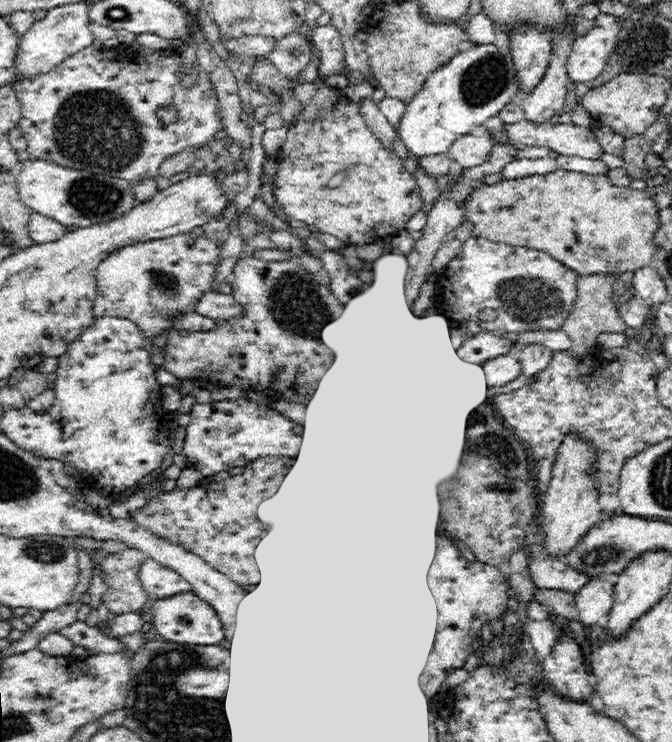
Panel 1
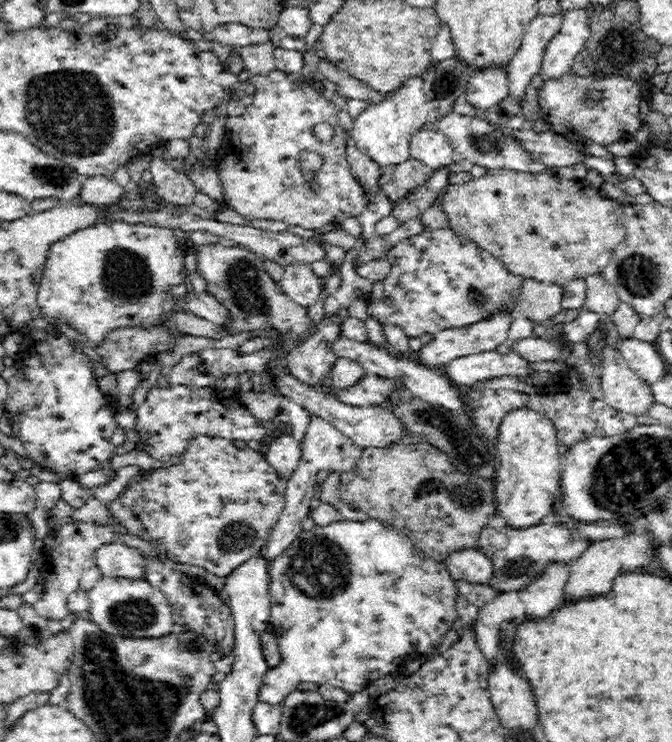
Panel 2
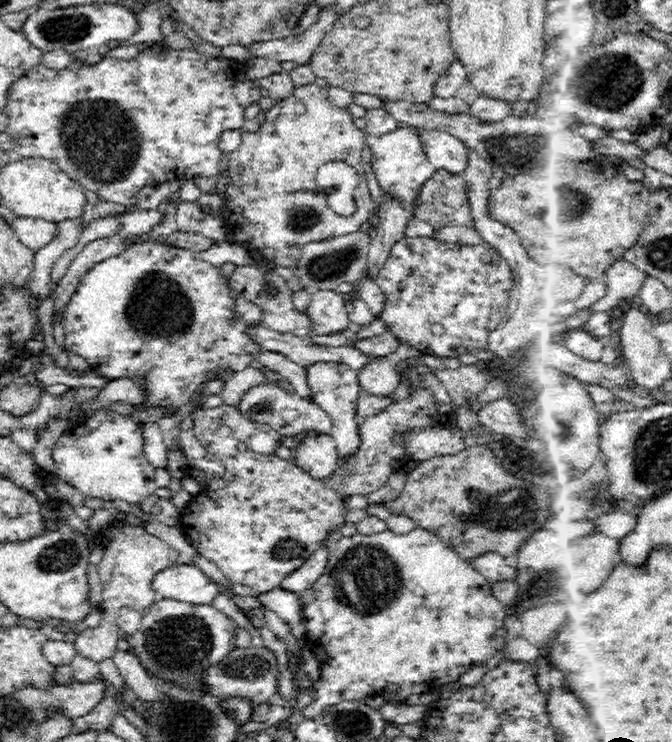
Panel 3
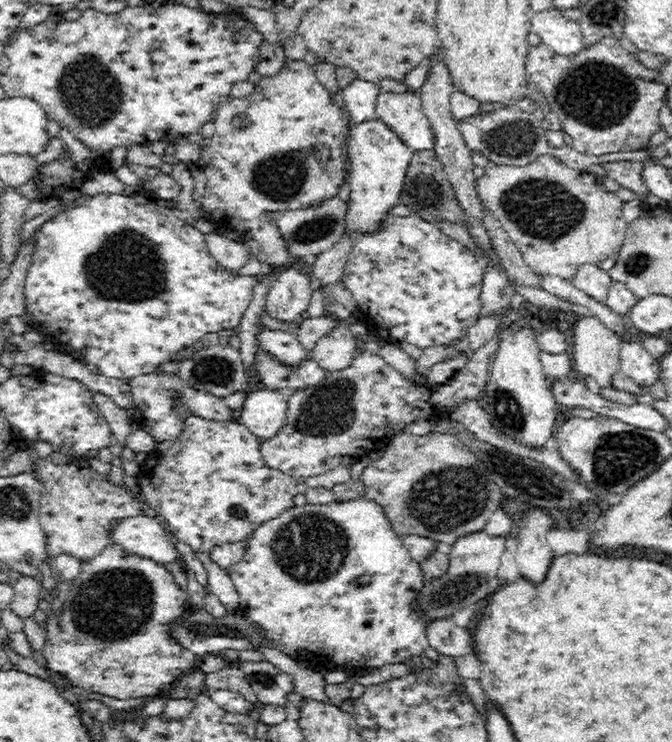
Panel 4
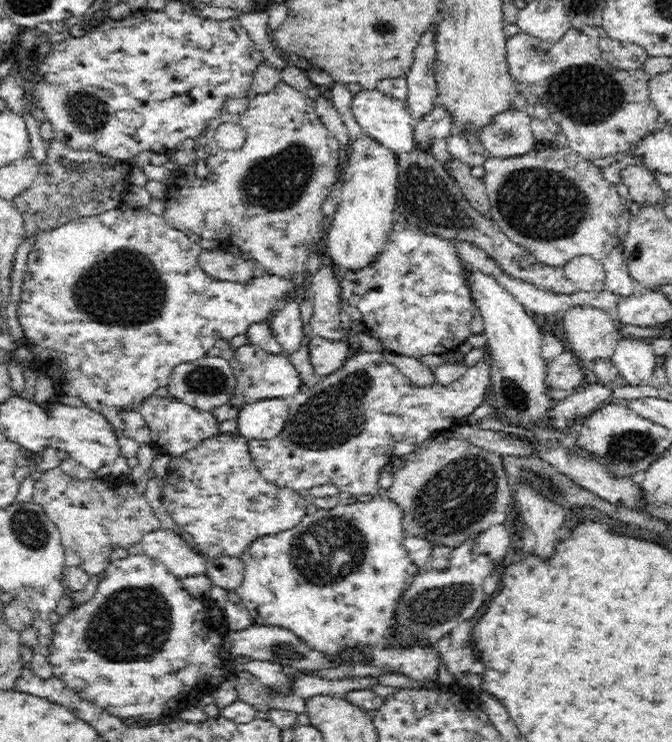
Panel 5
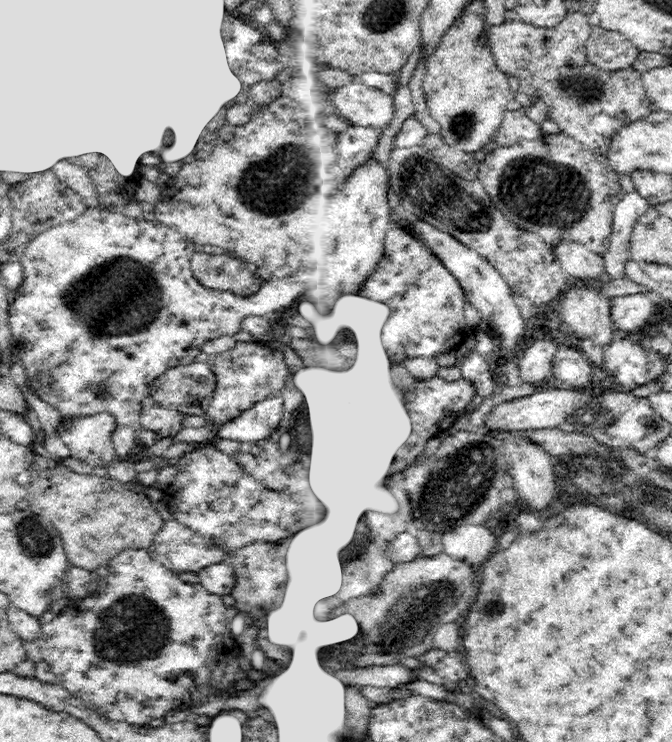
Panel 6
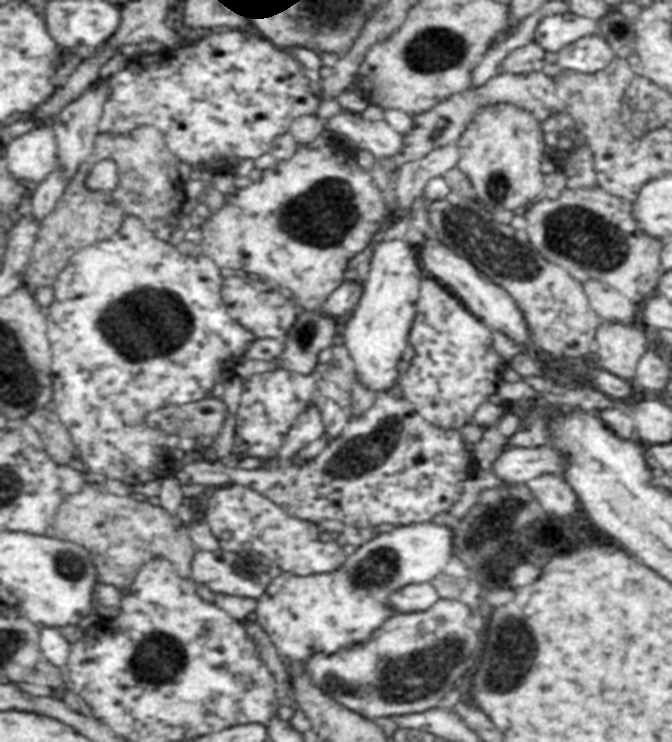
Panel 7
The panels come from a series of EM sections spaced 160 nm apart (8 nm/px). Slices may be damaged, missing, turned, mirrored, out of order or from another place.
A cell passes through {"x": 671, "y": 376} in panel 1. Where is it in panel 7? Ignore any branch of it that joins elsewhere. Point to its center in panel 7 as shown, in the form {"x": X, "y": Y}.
{"x": 619, "y": 346}

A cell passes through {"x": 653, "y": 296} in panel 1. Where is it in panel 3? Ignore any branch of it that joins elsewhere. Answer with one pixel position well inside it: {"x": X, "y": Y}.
{"x": 624, "y": 279}

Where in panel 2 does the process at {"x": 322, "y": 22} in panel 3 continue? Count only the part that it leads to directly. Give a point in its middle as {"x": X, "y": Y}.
{"x": 236, "y": 35}

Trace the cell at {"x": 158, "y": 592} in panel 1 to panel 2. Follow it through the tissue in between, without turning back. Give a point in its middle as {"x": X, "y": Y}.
{"x": 117, "y": 560}

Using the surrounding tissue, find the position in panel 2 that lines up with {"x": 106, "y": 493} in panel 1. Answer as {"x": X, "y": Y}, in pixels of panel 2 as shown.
{"x": 55, "y": 476}

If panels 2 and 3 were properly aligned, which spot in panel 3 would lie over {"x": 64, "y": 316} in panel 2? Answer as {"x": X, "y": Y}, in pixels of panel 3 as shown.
{"x": 98, "y": 345}

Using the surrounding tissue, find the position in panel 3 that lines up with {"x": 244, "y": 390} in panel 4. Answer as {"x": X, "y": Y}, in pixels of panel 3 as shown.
{"x": 287, "y": 422}

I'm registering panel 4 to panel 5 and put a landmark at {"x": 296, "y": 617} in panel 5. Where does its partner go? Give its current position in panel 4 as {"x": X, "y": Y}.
{"x": 282, "y": 606}

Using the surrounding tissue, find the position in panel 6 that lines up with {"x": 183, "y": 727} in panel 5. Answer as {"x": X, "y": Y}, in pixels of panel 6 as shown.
{"x": 183, "y": 732}

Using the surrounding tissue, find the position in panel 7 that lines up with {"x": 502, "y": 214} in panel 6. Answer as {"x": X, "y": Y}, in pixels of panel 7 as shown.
{"x": 542, "y": 263}

